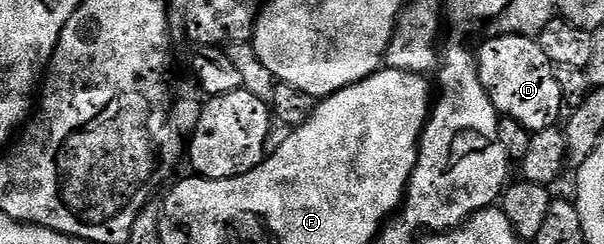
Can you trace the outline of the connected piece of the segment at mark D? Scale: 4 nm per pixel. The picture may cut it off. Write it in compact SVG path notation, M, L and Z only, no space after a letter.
M498 34L493 37L487 40L476 57L478 75L499 115L524 124L524 128L531 132L558 126L564 114L564 103L558 71L548 60L544 48L540 48L533 37L524 34Z

